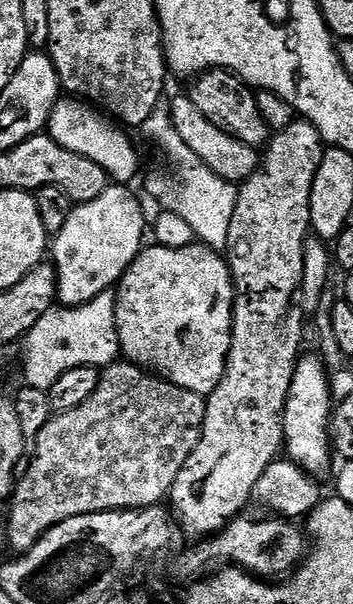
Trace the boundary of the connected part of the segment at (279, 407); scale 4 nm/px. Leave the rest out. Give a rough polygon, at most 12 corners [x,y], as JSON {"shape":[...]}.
{"shape":[[276,131],[240,183],[233,335],[167,498],[197,540],[285,444],[305,338],[311,184],[327,147]]}

